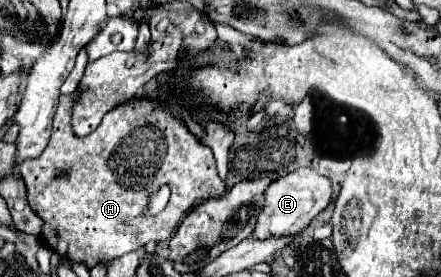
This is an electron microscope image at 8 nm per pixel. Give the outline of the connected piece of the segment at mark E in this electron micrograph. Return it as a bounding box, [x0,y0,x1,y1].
[251,168,331,240]

